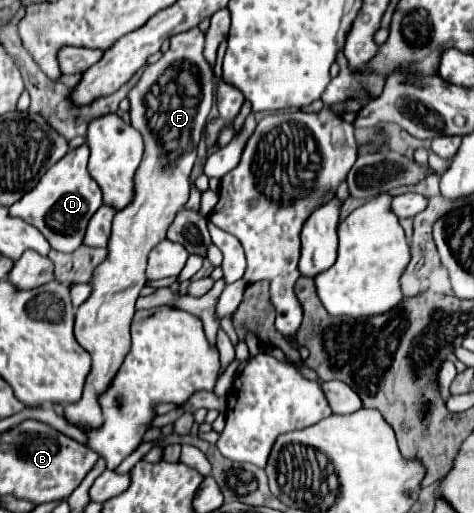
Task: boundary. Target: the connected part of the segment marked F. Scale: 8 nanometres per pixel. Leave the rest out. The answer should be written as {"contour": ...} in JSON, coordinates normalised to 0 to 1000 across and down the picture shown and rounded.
{"contour":[[[414,53],[388,64],[376,64],[359,76],[359,96],[342,107],[342,115],[325,127],[312,127],[287,162],[287,170],[270,181],[274,193],[274,240],[283,251],[291,251],[304,267],[304,306],[300,318],[283,341],[283,384],[278,392],[245,415],[236,435],[236,454],[228,466],[228,497],[224,505],[198,524],[198,536],[190,544],[194,571],[190,579],[165,598],[160,606],[160,634],[156,653],[160,665],[190,688],[194,696],[194,723],[181,739],[173,778],[139,789],[135,809],[152,828],[165,832],[207,832],[215,825],[215,805],[207,789],[207,770],[232,750],[236,735],[245,731],[245,719],[253,719],[262,696],[274,680],[274,626],[283,618],[283,595],[295,579],[295,567],[308,556],[308,505],[312,493],[350,466],[350,450],[359,435],[367,431],[367,415],[384,407],[397,392],[401,376],[401,333],[414,314],[414,290],[418,275],[426,267],[426,251],[435,244],[439,220],[451,201],[451,142],[439,127],[439,119],[426,107],[430,99],[430,64]]]}

